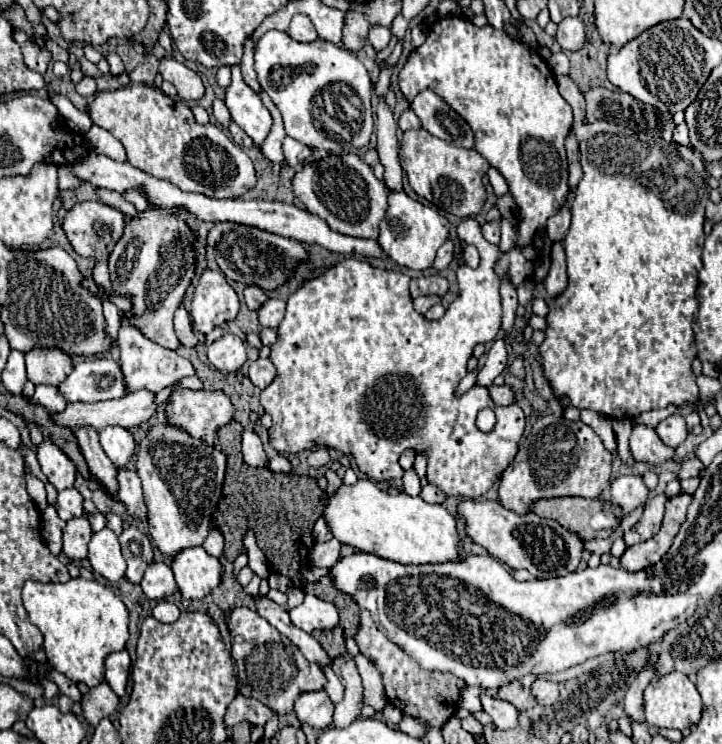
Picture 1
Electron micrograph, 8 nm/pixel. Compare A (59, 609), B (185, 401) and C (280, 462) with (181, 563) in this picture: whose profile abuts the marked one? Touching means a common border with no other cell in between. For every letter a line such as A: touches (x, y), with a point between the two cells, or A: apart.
A: apart
B: apart
C: apart

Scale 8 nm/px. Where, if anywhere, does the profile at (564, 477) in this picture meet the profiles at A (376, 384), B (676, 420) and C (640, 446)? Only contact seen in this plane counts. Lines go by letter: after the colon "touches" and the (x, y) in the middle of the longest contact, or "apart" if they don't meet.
A: touches (511, 462)
B: apart
C: apart

